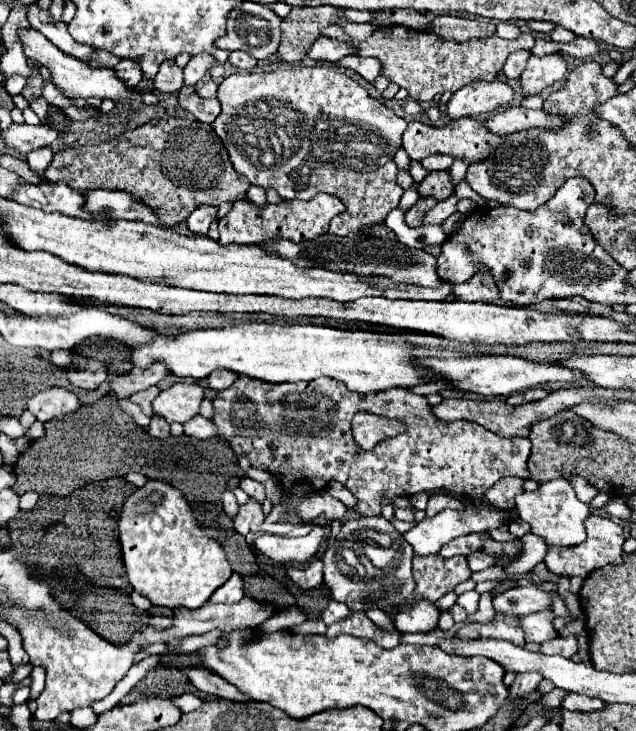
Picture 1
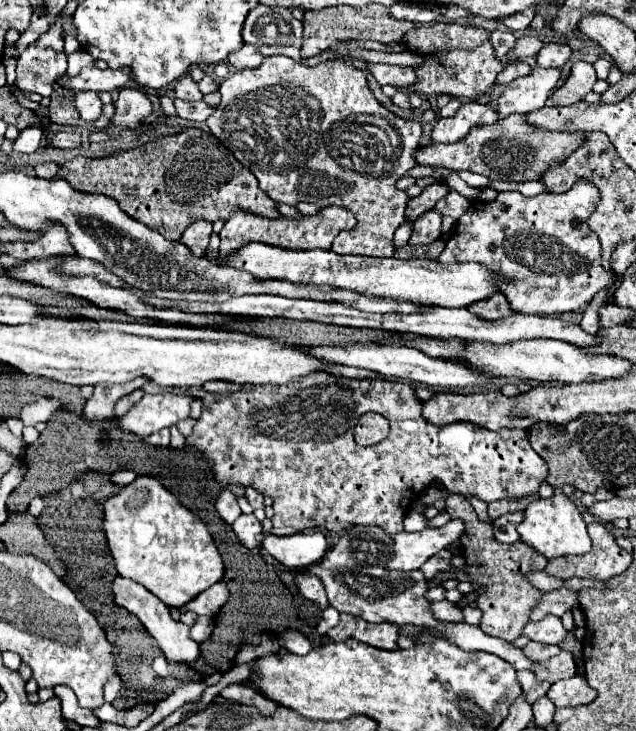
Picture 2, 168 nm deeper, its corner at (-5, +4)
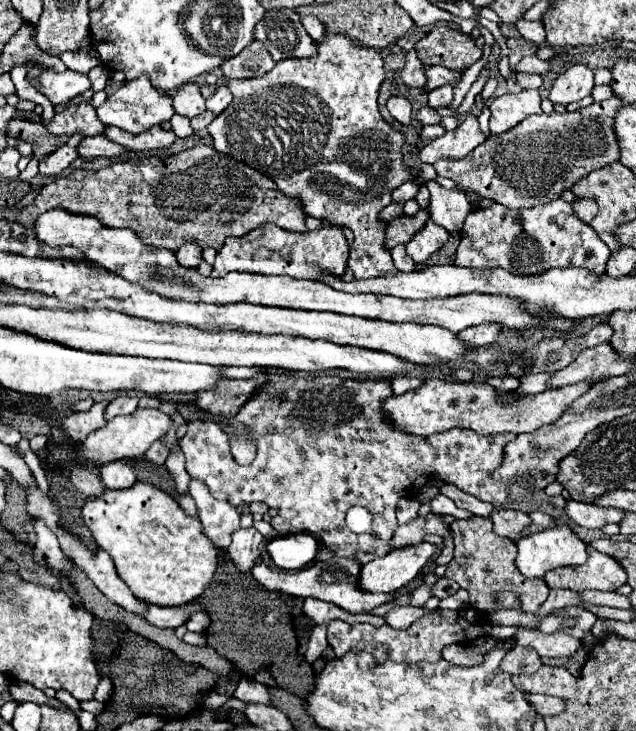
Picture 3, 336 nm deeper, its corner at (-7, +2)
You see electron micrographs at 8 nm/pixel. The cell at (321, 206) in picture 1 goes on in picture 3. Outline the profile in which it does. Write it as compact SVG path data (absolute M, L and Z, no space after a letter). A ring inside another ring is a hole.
M272 223L236 239L226 239L224 247L218 251L212 277L224 277L230 271L246 271L246 273L262 273L262 275L292 275L304 279L312 269L324 271L330 275L342 277L348 261L348 243L342 235L340 227L322 227L310 233L292 233L284 231Z

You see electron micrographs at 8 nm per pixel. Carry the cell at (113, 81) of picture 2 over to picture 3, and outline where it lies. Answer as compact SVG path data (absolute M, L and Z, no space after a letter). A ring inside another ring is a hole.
M42 71L38 75L38 91L56 107L62 103L68 103L76 95L90 89L90 81L86 75L78 71Z

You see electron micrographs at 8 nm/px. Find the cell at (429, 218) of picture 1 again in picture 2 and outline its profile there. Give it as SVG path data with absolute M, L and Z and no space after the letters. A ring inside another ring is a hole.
M450 191L444 199L438 201L438 205L436 205L434 209L436 209L440 215L450 215L452 219L460 219L462 213L464 213L468 207L470 207L470 201L468 201L464 195L460 195L460 193L456 193L456 191Z

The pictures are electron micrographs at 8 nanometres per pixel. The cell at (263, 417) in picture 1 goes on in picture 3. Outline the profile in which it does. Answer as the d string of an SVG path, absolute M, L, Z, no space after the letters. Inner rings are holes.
M272 373L268 383L258 389L254 399L244 405L236 417L216 417L218 421L228 421L236 427L250 427L258 445L258 457L246 467L236 465L230 453L228 437L220 433L220 425L214 421L192 421L188 423L188 433L180 439L180 449L186 457L186 471L192 479L204 481L212 497L218 501L228 501L234 507L264 501L268 507L278 509L278 515L272 519L272 527L280 535L310 533L318 537L320 543L336 557L358 559L362 565L376 557L384 557L390 551L388 541L392 539L392 529L398 525L396 503L404 495L414 497L426 485L428 475L438 475L442 481L454 483L464 493L470 493L496 507L532 495L532 489L524 489L524 485L500 485L500 481L492 481L490 477L490 473L500 467L504 445L516 437L514 433L480 437L466 429L452 429L446 433L434 433L430 437L408 437L406 433L396 433L396 429L384 421L384 415L380 415L380 401L390 395L392 389L386 381L354 381L338 377L294 379ZM354 505L360 505L372 513L374 521L370 533L358 535L348 531L344 517Z

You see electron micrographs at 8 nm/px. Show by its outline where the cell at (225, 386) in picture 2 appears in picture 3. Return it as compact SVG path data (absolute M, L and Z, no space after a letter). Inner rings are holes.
M222 379L210 391L196 393L194 405L214 415L234 417L240 411L240 407L252 399L254 391L256 391L254 379L238 379L232 383L228 379Z

